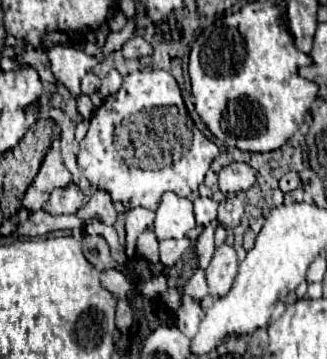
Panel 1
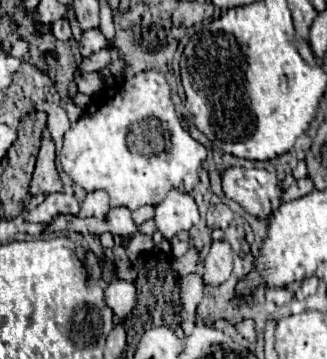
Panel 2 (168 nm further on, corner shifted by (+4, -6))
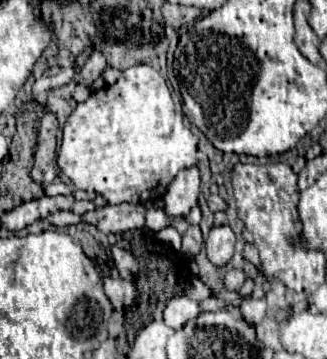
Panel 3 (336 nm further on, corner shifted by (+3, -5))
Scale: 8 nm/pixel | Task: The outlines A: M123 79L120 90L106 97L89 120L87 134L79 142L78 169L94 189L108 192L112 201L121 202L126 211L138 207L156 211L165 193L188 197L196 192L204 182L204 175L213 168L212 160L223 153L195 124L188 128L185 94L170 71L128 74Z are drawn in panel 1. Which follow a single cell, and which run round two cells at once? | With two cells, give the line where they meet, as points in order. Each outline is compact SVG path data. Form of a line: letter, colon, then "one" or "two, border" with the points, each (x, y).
A: one

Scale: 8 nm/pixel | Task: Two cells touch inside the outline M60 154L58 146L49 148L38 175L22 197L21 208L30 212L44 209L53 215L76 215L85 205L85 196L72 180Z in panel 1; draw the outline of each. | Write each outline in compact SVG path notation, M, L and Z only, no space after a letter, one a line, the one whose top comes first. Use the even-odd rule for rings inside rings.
M58 146L49 148L38 175L33 178L32 184L25 192L21 200L21 208L30 212L43 210L52 191L58 187L65 187L72 183L72 174L63 164Z
M73 181L68 186L54 189L44 210L53 215L76 215L76 212L85 205L84 197L81 189Z

